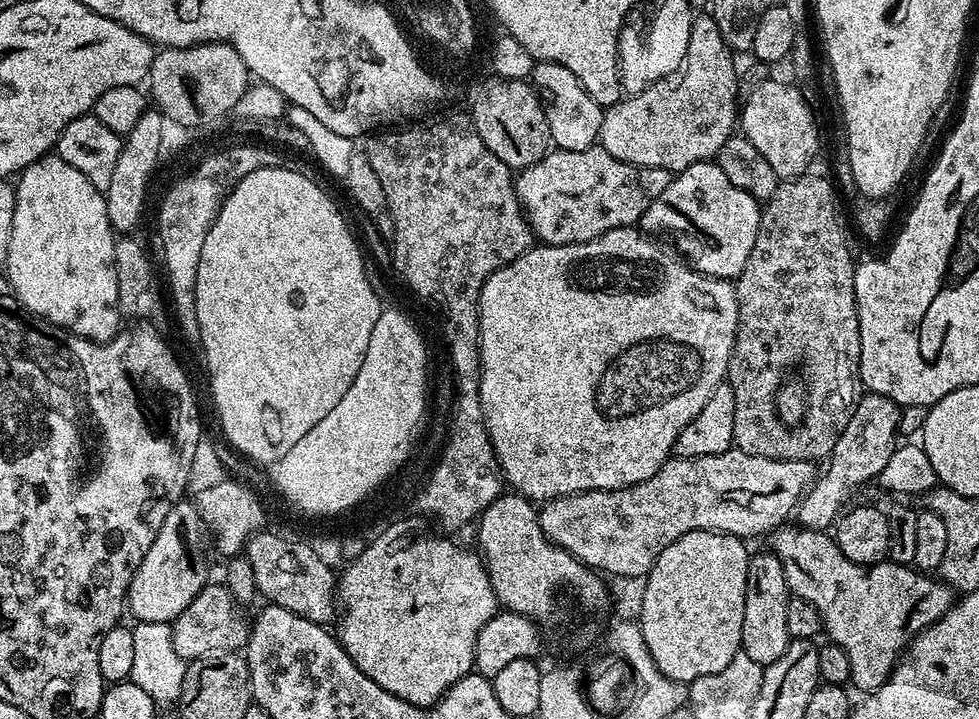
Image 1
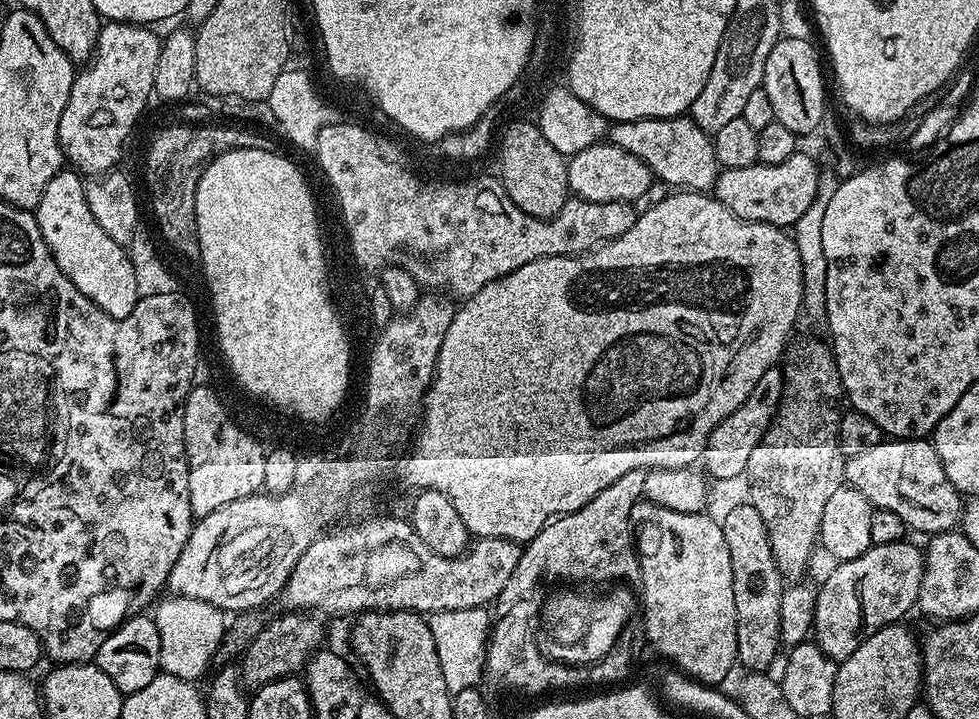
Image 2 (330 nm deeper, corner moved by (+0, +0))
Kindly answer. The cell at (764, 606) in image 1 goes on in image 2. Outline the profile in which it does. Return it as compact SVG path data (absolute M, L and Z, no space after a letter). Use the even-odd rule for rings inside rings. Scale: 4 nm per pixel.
M751 502L736 504L725 516L720 526L726 538L726 546L730 546L730 562L734 574L734 614L736 615L736 658L739 667L748 669L752 674L764 674L776 660L782 649L780 638L780 615L782 614L782 594L786 587L784 575L778 570L778 562L774 558L774 550L770 546L770 534L766 530L766 522L762 522L762 514Z

